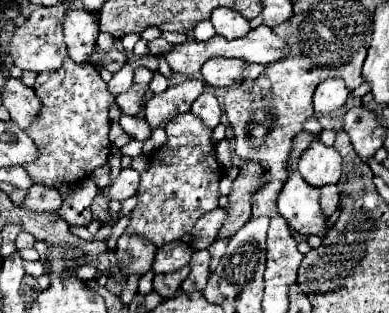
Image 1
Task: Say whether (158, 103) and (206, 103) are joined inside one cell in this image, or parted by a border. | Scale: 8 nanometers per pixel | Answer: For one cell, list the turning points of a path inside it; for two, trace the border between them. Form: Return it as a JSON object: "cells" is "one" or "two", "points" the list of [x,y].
{"cells":"two","points":[[193,104],[193,102],[195,102],[195,100],[199,98],[199,96],[201,96],[202,94]]}

